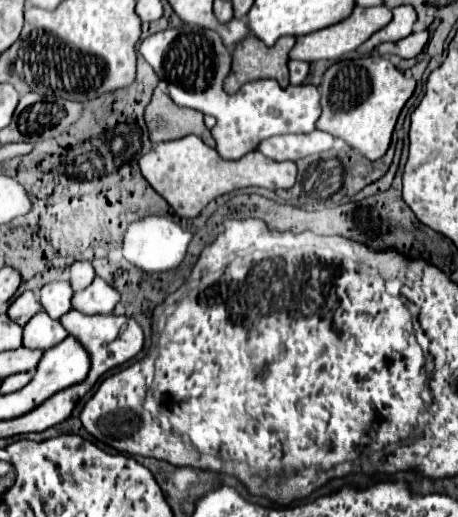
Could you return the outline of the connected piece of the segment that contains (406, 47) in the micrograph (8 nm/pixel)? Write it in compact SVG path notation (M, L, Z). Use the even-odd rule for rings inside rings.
M424 30L424 32L414 32L414 34L394 42L394 44L386 44L384 50L392 52L392 54L398 54L400 58L414 58L416 54L422 52L426 42L428 42L428 32Z

